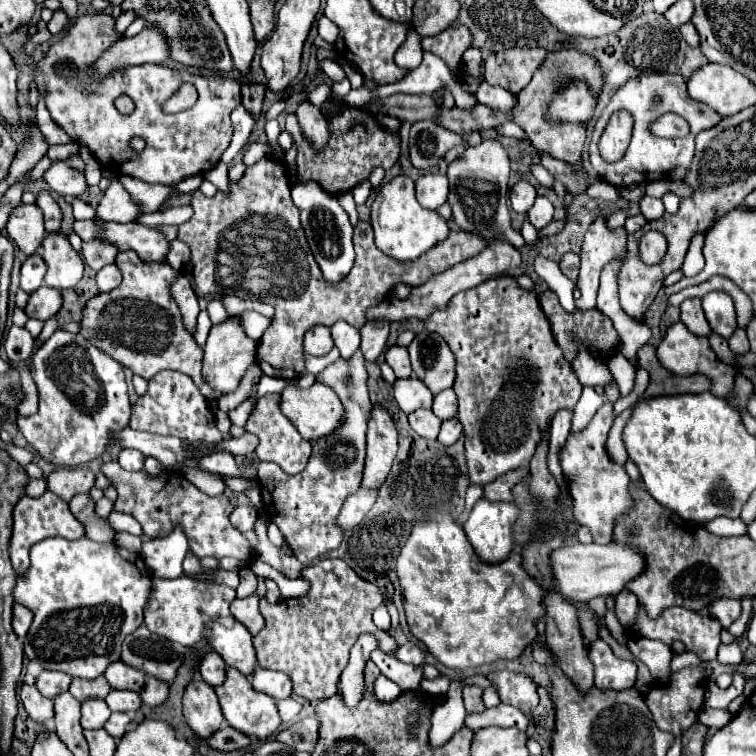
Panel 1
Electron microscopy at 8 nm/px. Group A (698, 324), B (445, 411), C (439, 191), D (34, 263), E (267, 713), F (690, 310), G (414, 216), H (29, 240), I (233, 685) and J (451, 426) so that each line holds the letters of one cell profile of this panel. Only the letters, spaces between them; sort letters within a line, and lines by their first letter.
A F
B
C
D
E I
G
H
J

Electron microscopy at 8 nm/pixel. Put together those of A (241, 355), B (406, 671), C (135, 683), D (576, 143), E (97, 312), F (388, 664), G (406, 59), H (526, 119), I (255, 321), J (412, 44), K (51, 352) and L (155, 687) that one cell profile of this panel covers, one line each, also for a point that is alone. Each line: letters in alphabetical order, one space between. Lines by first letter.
A
B F
C
D H
E
G J
I
K
L

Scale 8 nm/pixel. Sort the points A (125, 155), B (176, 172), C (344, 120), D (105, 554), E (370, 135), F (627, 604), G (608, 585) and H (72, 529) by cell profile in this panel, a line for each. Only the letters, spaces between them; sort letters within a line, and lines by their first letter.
A B
C E
D
F
G
H

